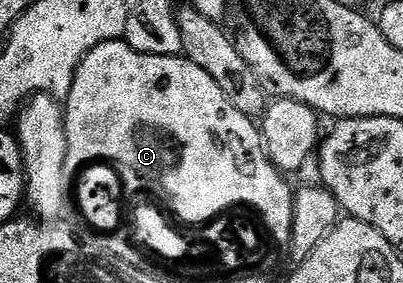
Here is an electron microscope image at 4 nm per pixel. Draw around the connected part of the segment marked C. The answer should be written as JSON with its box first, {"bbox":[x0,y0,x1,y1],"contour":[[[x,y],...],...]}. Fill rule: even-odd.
{"bbox":[64,39,294,232],"contour":[[[123,39],[107,40],[105,44],[94,46],[90,54],[76,67],[76,77],[72,83],[70,94],[66,98],[66,111],[64,113],[64,129],[68,139],[68,153],[66,154],[66,170],[72,169],[72,164],[80,164],[80,160],[88,160],[88,156],[108,156],[108,160],[116,160],[120,164],[120,172],[124,172],[126,178],[130,178],[133,186],[139,188],[153,188],[155,192],[160,192],[160,196],[165,196],[172,203],[172,208],[184,216],[184,220],[204,220],[204,216],[214,216],[224,208],[224,204],[232,204],[232,200],[252,200],[252,204],[260,204],[264,208],[264,216],[268,216],[268,224],[278,226],[279,232],[292,232],[292,219],[294,218],[294,206],[292,198],[294,195],[293,185],[288,185],[285,173],[272,165],[272,160],[264,151],[262,143],[262,132],[257,121],[253,117],[242,114],[226,98],[226,94],[202,70],[202,66],[194,66],[183,55],[178,56],[147,56],[138,50],[134,50]]]}

